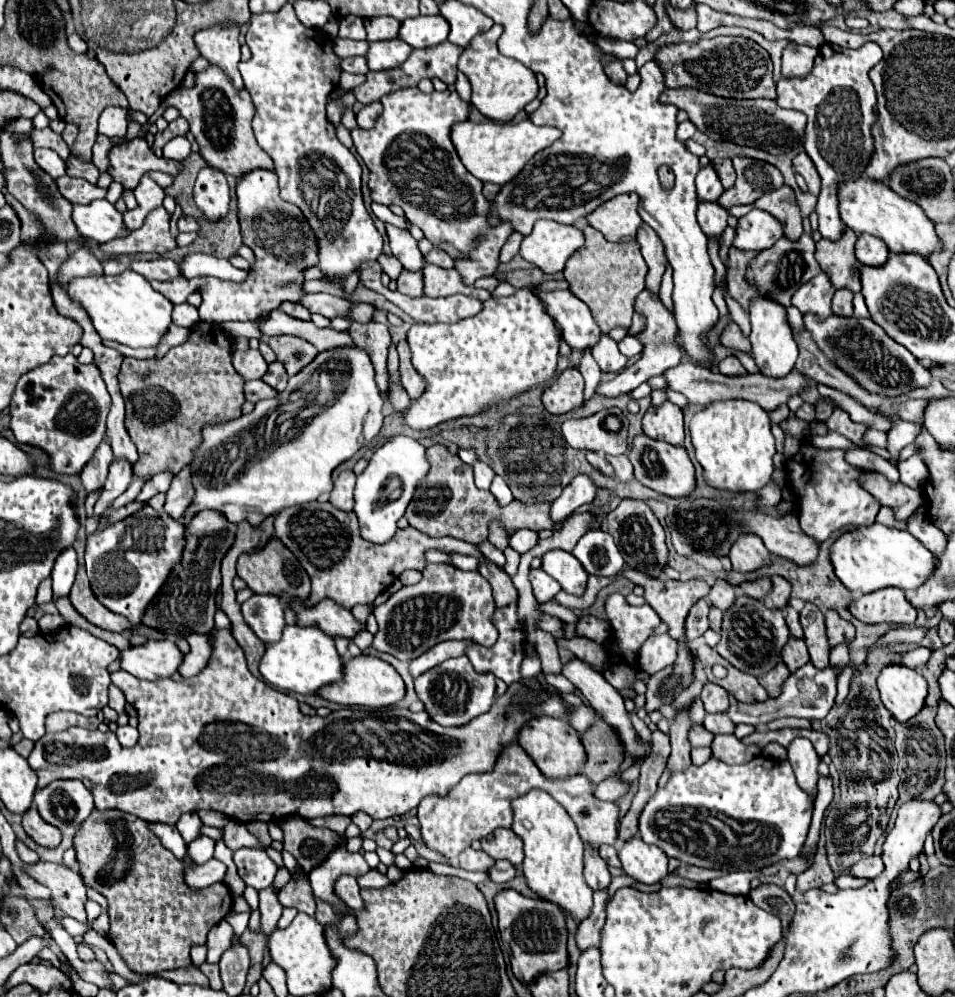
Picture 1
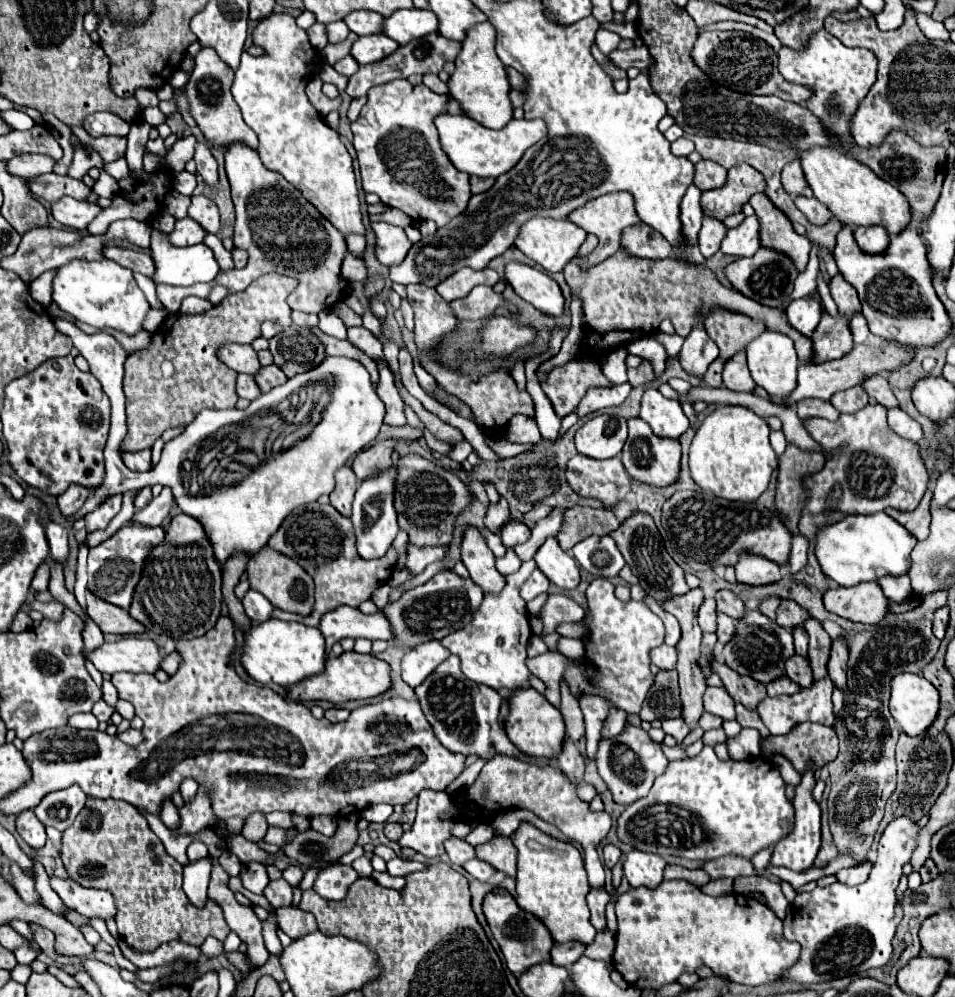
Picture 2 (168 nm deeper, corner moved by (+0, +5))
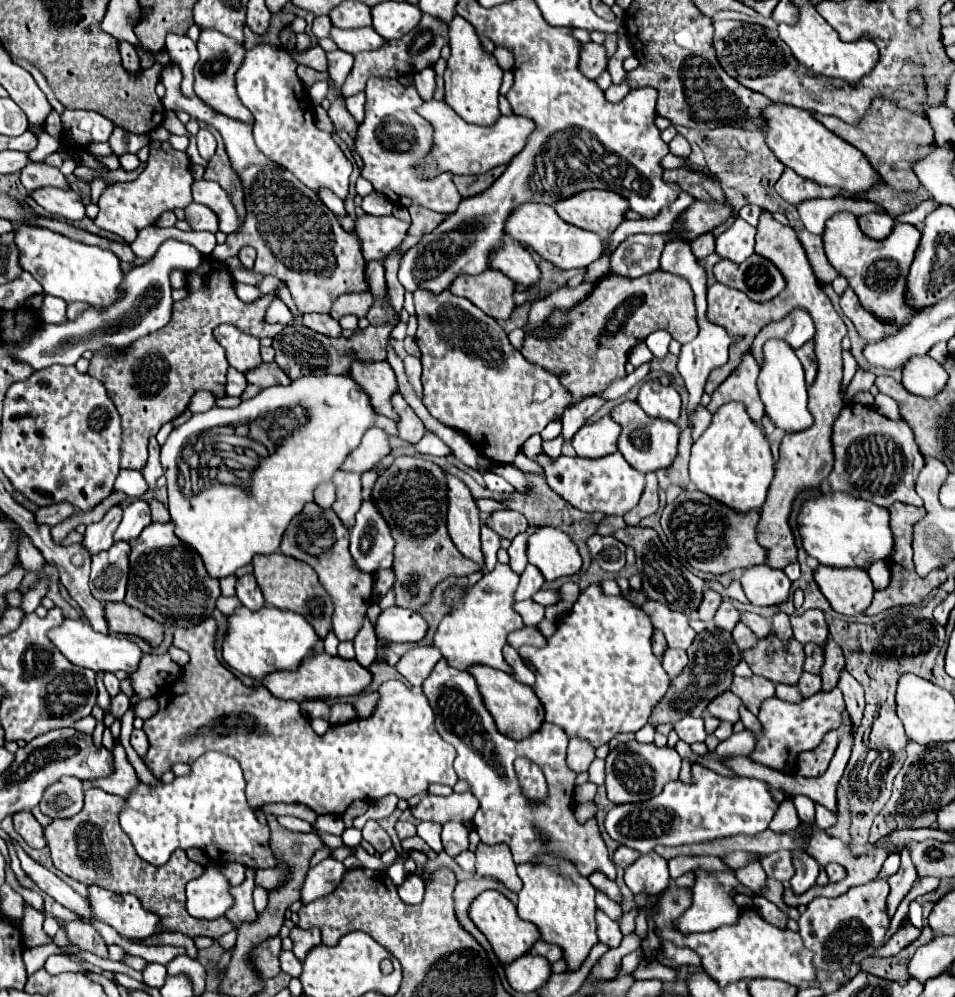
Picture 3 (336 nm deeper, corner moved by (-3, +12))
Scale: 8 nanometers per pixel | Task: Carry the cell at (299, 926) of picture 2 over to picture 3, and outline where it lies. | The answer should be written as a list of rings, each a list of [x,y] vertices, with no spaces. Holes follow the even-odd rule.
[[[295,925],[289,933],[291,941],[293,941],[293,953],[295,957],[299,957],[299,961],[303,961],[307,949],[315,947],[321,943],[321,931],[319,927],[311,927],[311,929],[301,929],[299,925]]]

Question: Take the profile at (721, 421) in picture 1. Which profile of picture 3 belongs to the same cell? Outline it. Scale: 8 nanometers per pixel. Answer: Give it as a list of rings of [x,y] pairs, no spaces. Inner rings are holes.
[[[725,403],[715,415],[705,433],[693,443],[689,459],[691,483],[715,497],[717,501],[731,505],[739,511],[761,509],[769,483],[773,479],[773,455],[763,427],[755,423],[743,403]]]

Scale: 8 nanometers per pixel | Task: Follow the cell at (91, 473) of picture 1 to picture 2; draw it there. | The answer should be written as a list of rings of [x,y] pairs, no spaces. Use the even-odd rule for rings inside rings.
[[[72,484],[72,486],[58,498],[60,514],[62,514],[62,516],[70,516],[70,514],[74,514],[74,512],[84,504],[84,500],[86,500],[92,492],[94,492],[92,488],[82,488],[82,486]]]

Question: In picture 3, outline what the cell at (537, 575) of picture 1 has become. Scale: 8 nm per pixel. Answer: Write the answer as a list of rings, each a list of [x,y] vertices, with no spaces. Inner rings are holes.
[[[527,565],[525,571],[521,573],[521,583],[519,583],[517,591],[515,591],[515,599],[517,599],[517,601],[531,599],[531,597],[541,589],[543,583],[545,583],[543,573],[541,573],[535,565]]]

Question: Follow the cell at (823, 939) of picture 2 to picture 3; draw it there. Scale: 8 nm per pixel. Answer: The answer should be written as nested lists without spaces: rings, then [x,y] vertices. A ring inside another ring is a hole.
[[[877,877],[865,885],[849,887],[847,893],[835,899],[815,897],[807,905],[797,925],[805,947],[813,953],[815,969],[829,973],[847,969],[849,965],[861,963],[863,959],[871,957],[877,949],[883,947],[883,939],[891,923],[887,913],[887,895],[889,895],[889,881]]]

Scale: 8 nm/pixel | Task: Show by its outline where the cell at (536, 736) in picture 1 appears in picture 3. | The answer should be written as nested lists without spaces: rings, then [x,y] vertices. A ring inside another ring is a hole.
[[[475,665],[471,669],[471,675],[477,677],[479,681],[479,691],[483,693],[483,701],[487,705],[487,709],[491,711],[491,715],[495,717],[497,729],[511,737],[511,739],[527,739],[533,733],[537,733],[537,729],[541,729],[541,725],[545,723],[543,717],[543,705],[539,701],[539,697],[535,695],[533,687],[519,683],[511,673],[499,671],[499,669],[491,669],[491,667],[479,667]]]

